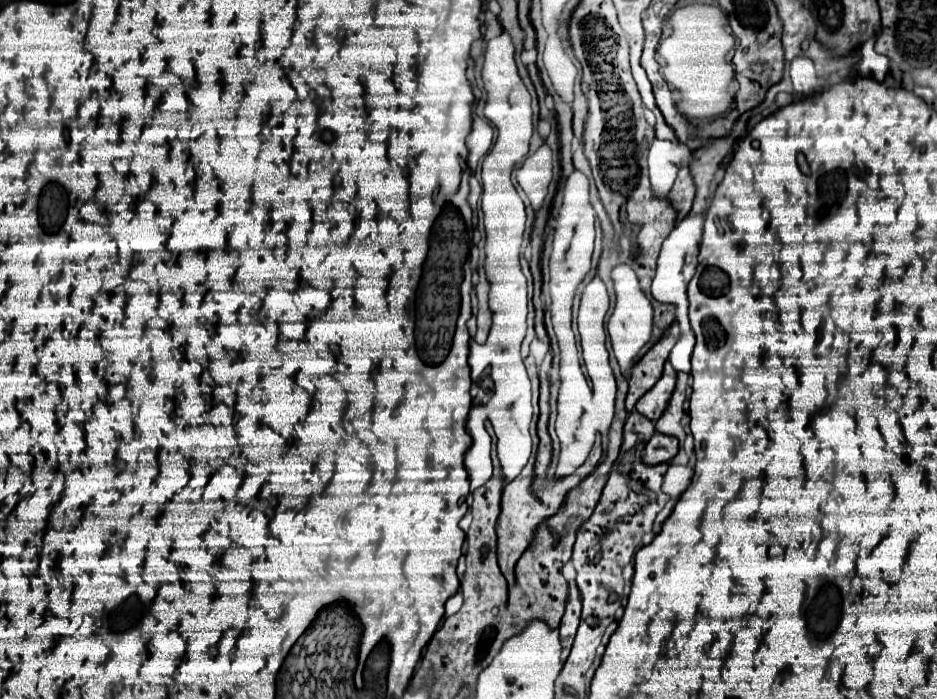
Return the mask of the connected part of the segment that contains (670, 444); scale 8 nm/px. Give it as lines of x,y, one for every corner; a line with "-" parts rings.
654,434
654,438
646,444
642,452
642,462
648,466
670,462
678,454
678,440
674,436
664,436
664,434

